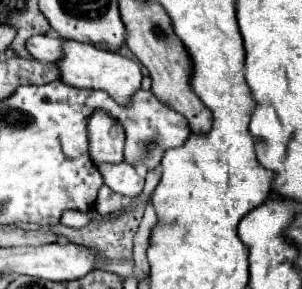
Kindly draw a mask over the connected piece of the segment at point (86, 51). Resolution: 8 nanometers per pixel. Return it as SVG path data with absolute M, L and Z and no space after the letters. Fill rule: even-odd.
M64 42L64 58L58 62L58 68L62 72L62 82L76 86L76 88L94 88L108 92L120 106L128 106L132 102L132 94L140 90L142 82L142 68L138 62L124 58L114 52L100 50L92 44L80 44L80 42Z

